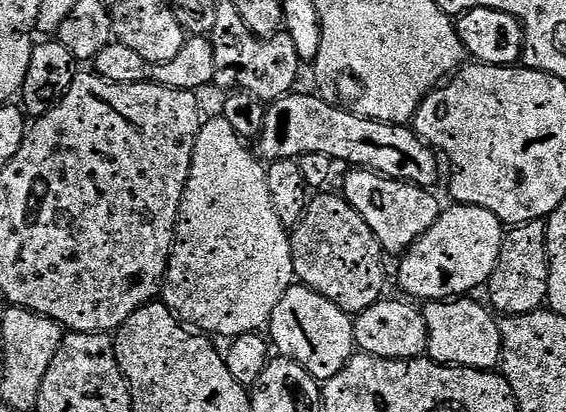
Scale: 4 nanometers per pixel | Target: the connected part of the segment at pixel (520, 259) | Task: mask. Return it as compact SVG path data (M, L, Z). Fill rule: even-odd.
M538 218L506 231L503 250L499 254L499 266L491 275L490 290L492 302L490 305L500 315L533 314L536 310L544 309L549 292L547 224L544 219Z

